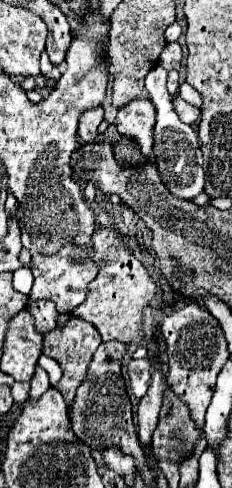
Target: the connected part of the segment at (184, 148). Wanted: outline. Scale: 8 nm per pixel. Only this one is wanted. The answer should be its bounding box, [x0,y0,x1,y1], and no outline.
[145,65,205,199]

